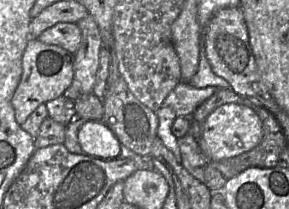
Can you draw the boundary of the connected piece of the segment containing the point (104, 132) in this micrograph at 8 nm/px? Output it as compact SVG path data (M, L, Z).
M84 120L78 140L83 154L99 159L116 159L124 147L103 121Z

